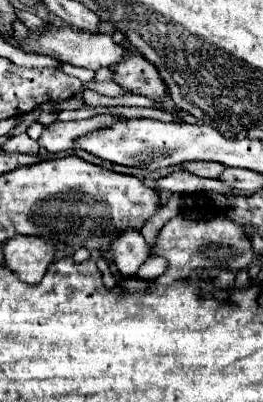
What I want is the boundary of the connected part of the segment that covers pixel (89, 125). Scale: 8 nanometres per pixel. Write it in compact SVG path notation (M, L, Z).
M93 116L89 120L79 120L79 122L55 122L43 130L39 136L39 146L45 148L47 152L67 152L75 148L75 140L81 134L89 134L101 126L111 126L117 120L117 116Z

